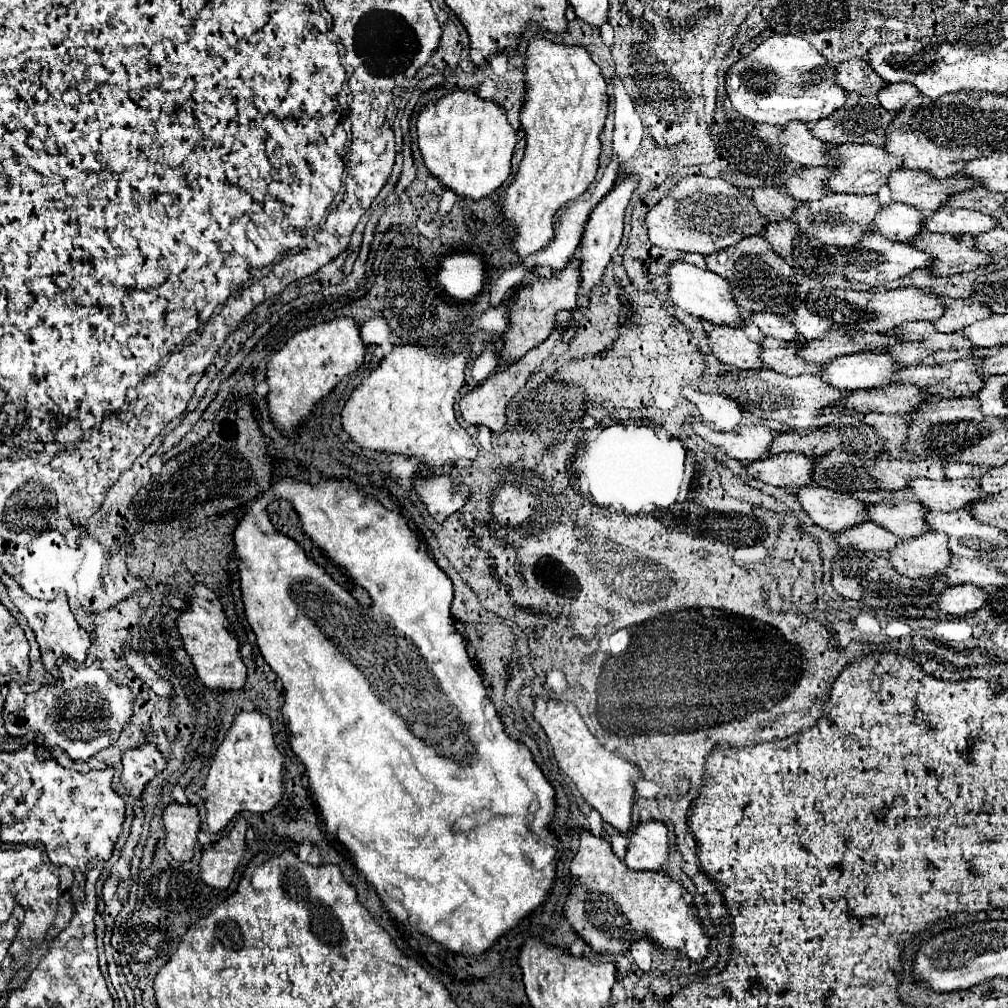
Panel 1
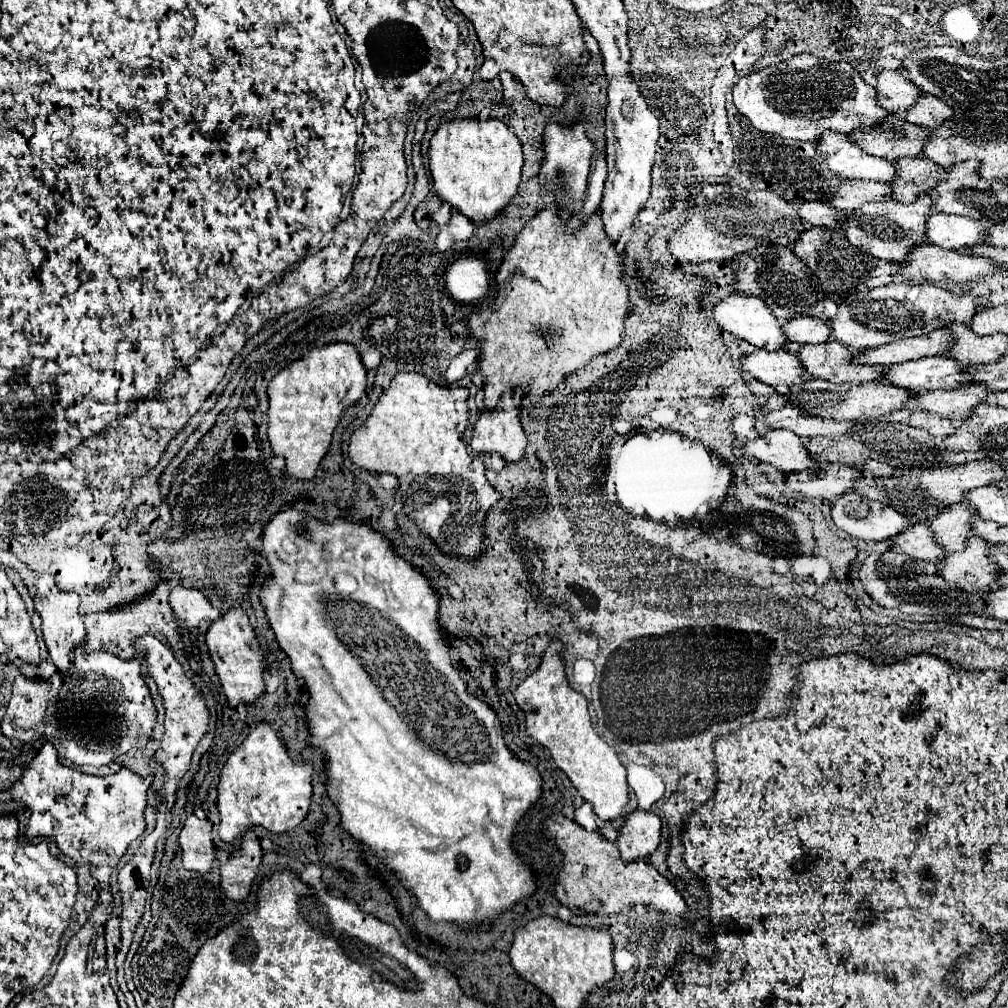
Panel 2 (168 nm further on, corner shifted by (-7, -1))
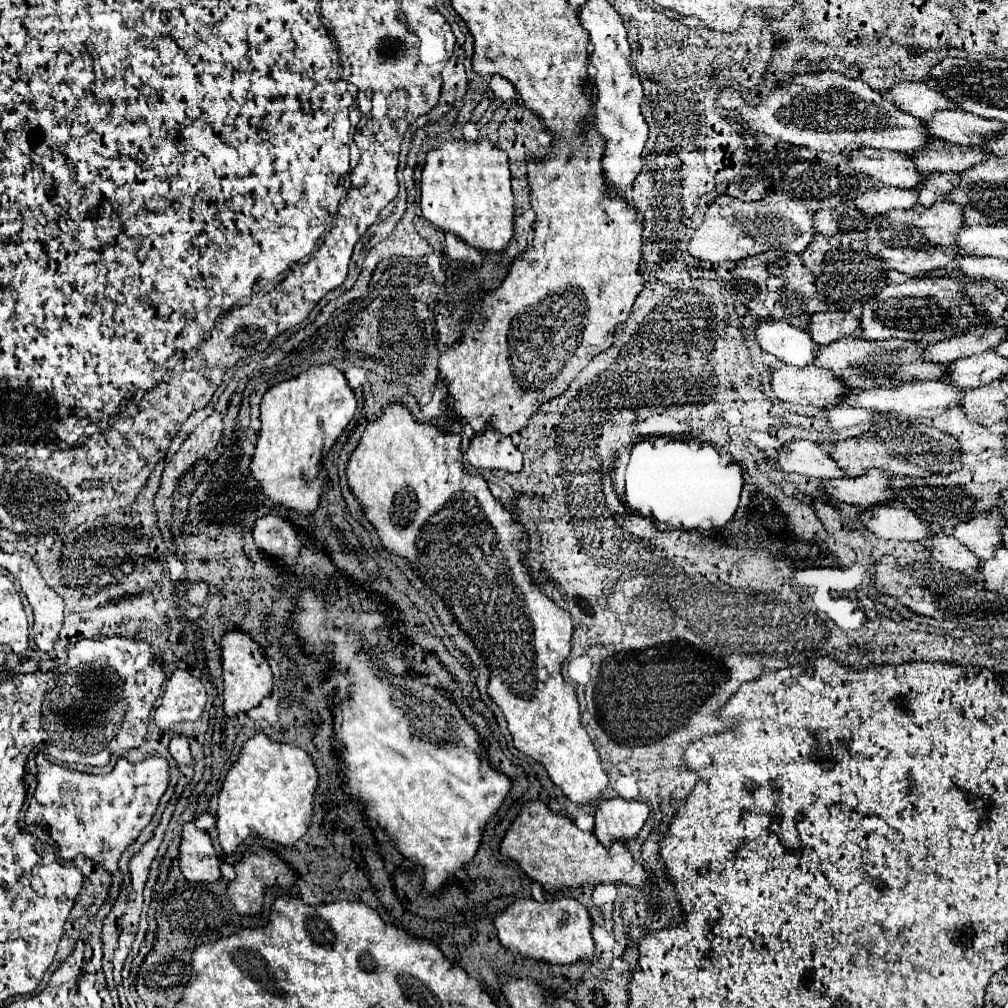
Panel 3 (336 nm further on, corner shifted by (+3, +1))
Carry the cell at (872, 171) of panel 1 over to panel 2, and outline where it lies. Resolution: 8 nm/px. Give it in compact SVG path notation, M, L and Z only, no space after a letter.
M924 156L902 158L894 162L896 176L892 180L892 200L912 202L918 194L934 188L940 180L944 180L946 170Z

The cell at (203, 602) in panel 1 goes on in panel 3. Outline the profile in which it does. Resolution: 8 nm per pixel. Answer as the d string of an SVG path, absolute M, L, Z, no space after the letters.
M226 632L222 636L222 668L224 668L224 712L228 718L236 716L238 712L248 712L248 710L260 706L260 702L274 692L270 664L264 658L262 648L246 632Z

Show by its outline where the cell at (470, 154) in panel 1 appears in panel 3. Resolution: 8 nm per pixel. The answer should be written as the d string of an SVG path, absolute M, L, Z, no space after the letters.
M454 140L428 152L420 208L436 230L450 232L480 252L504 252L514 236L514 196L506 152L488 140Z

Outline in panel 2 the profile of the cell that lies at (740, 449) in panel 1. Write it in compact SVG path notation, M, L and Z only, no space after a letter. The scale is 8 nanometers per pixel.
M770 430L766 436L748 442L744 450L782 472L808 470L814 466L804 442L790 430Z

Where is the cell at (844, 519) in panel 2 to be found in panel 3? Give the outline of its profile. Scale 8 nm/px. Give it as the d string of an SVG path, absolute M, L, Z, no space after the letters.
M876 506L874 510L864 510L864 522L882 540L926 540L936 534L932 524L910 508Z

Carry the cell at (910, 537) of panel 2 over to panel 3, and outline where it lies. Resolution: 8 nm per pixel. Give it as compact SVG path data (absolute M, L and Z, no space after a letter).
M938 534L938 538L930 538L930 542L922 542L926 548L934 546L934 560L938 560L942 566L950 566L952 570L978 570L982 566L980 558L968 550L962 542L958 542L952 536Z

